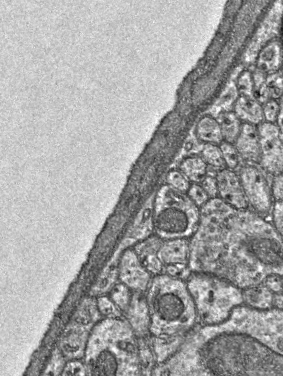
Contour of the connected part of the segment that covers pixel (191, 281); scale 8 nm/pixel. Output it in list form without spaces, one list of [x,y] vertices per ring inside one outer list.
[[[192,274],[185,281],[195,302],[198,324],[224,322],[231,310],[244,304],[243,290],[209,274]]]

